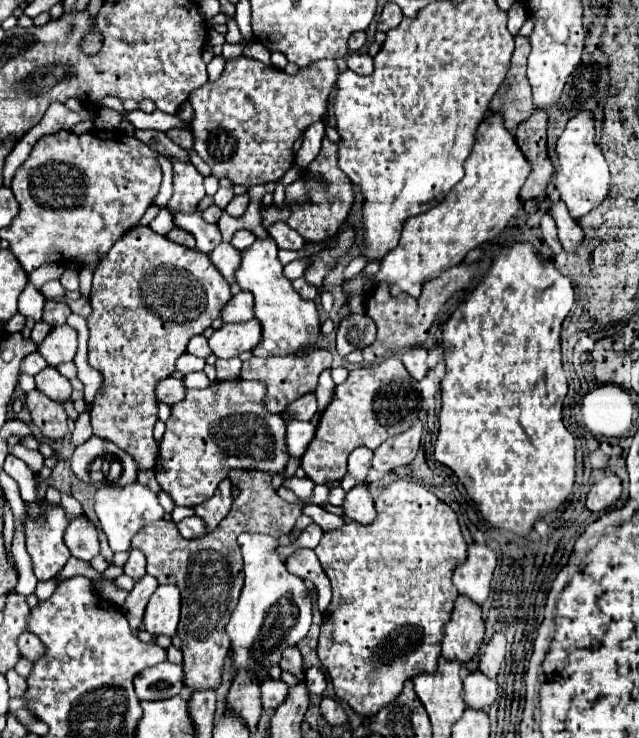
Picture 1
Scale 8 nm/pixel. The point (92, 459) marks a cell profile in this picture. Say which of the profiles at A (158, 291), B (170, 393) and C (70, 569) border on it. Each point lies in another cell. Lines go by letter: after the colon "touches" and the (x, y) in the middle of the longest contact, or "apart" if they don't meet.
A: touches (119, 448)
B: apart
C: apart

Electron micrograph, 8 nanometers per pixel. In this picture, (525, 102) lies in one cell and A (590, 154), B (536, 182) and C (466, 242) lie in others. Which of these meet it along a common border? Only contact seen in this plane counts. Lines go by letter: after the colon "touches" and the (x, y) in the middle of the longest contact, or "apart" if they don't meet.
A: apart
B: touches (523, 120)
C: touches (503, 119)

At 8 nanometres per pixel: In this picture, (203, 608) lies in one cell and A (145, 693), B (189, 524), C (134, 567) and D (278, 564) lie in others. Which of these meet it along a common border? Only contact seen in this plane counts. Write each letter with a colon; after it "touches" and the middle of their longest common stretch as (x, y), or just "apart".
A: touches (183, 677)
B: touches (186, 538)
C: touches (144, 557)
D: touches (244, 576)

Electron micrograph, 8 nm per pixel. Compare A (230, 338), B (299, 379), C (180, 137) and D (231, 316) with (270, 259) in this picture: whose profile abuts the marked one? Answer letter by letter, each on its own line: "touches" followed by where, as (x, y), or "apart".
A: touches (260, 334)
B: touches (278, 355)
C: apart
D: touches (253, 300)

